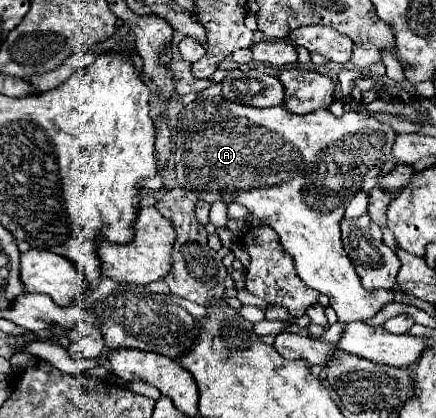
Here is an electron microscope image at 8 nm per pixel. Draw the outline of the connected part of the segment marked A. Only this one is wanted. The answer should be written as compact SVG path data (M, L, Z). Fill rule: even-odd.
M221 96L199 98L187 104L179 112L175 172L177 172L177 182L187 190L191 190L199 200L205 200L209 204L221 198L225 202L235 200L247 206L253 216L265 218L267 226L271 226L281 236L283 248L295 258L295 268L299 278L309 288L315 288L317 292L329 296L331 308L335 310L337 318L341 322L353 322L353 320L365 322L373 318L387 302L393 302L393 292L363 290L361 280L343 250L339 222L345 214L345 204L357 192L357 182L363 182L365 178L375 178L381 172L383 164L393 160L391 148L395 136L397 134L393 128L389 128L389 124L381 124L371 114L345 112L343 116L333 116L329 110L321 110L297 116L281 106L249 108L245 104L223 100ZM259 178L281 178L281 182L265 186L265 182L259 182ZM229 186L257 186L257 188L249 188L243 192L233 190L229 194Z

